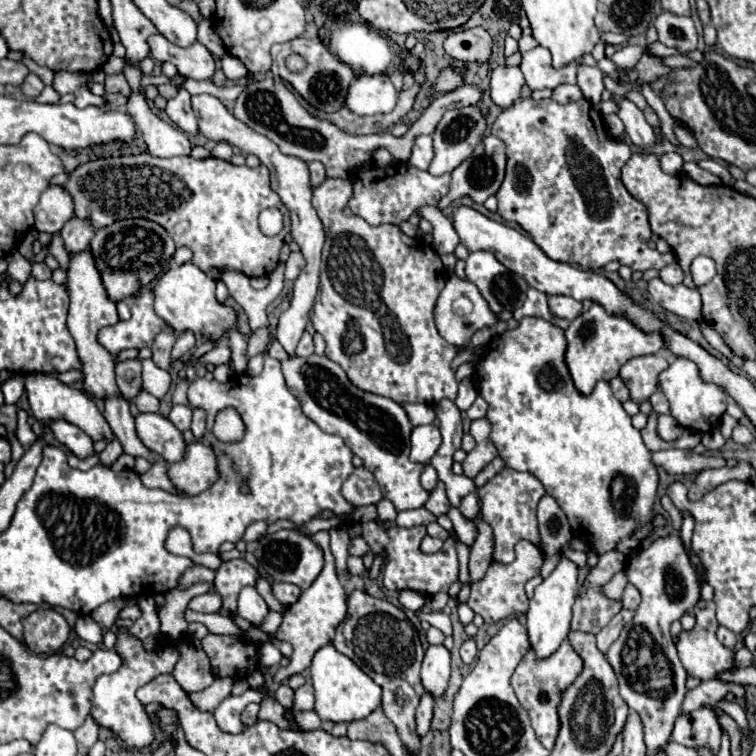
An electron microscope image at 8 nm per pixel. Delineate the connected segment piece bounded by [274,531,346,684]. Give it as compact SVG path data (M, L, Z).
M328 531L316 533L312 537L312 541L324 551L324 569L320 571L320 575L316 577L316 581L308 589L304 589L300 593L298 601L284 611L284 621L278 627L278 631L276 631L276 639L290 643L292 649L294 649L292 659L290 659L290 665L284 667L284 669L280 669L274 675L275 682L279 684L284 683L290 675L302 673L306 667L310 667L310 661L312 661L314 653L322 645L326 645L326 643L330 643L334 639L334 631L336 631L338 623L344 621L344 617L346 617L346 593L344 593L344 587L340 585L338 575L336 575L334 557L330 553L330 537L328 537Z

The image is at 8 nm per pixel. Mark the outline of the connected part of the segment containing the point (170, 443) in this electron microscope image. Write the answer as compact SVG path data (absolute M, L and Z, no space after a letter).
M138 413L136 433L140 441L168 463L180 461L184 457L184 437L182 433L160 413Z

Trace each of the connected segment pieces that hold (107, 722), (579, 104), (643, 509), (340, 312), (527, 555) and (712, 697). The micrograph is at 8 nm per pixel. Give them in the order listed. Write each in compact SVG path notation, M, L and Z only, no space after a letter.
M124 627L116 635L118 635L116 651L122 657L122 667L116 673L98 677L98 681L94 685L92 717L96 719L98 725L102 725L104 729L110 729L114 735L118 735L120 739L124 739L128 747L142 749L142 747L148 747L154 741L154 733L152 733L152 721L146 715L144 705L136 699L134 693L136 693L138 687L146 685L156 675L172 673L172 667L176 665L176 659L180 657L180 653L178 653L178 649L176 649L174 643L170 643L166 647L158 647L156 651L148 653L148 651L144 651L142 641L130 637Z
M532 97L516 101L498 115L492 125L492 135L504 141L508 159L506 177L496 193L498 213L506 221L514 221L528 231L534 243L550 259L580 265L590 271L598 271L610 261L620 261L634 271L652 267L660 271L662 267L676 263L674 253L658 253L648 247L650 225L646 219L646 207L636 201L620 181L620 169L630 159L632 151L608 135L602 115L590 105L590 101L580 99L566 105L552 99L534 101Z
M522 317L518 321L518 327L510 329L510 331L504 331L502 335L494 337L482 359L478 361L476 365L476 387L478 387L478 393L480 397L484 397L484 401L488 403L488 413L486 413L486 419L492 423L492 433L490 433L490 439L494 443L494 447L498 449L498 455L502 457L502 461L506 463L506 467L510 469L516 469L516 471L528 471L532 473L546 489L548 495L552 495L558 505L562 507L562 511L568 515L568 521L572 525L572 533L574 537L582 537L586 541L586 545L592 547L594 553L598 555L604 555L608 551L612 551L616 547L616 543L622 539L622 537L630 537L638 527L642 527L644 523L650 523L652 521L652 505L654 505L654 499L656 499L656 487L658 487L658 473L656 473L656 467L650 459L650 451L646 449L644 441L642 441L642 435L638 429L632 427L630 423L630 417L628 413L622 409L622 403L612 395L610 391L610 385L606 381L598 381L598 385L594 387L594 391L590 395L582 395L576 387L574 387L574 381L570 377L570 371L566 367L566 359L564 359L564 353L566 353L566 347L568 347L568 341L566 341L566 335L560 327L552 325L550 321L546 319L538 319L538 317Z
M326 179L314 189L312 205L324 225L326 243L320 265L320 289L314 305L312 325L326 339L326 357L336 361L362 391L388 397L398 405L438 403L444 397L454 401L458 383L450 367L458 353L448 345L434 325L434 303L444 289L444 265L428 243L412 239L398 225L368 225L358 215L344 215L352 197L352 179Z
M518 541L514 547L514 553L516 553L516 559L512 563L506 565L506 563L492 561L486 575L480 581L472 583L472 593L470 593L468 605L472 607L474 613L482 615L486 623L498 623L506 617L528 611L528 597L524 593L524 585L528 579L540 575L544 553L540 547L532 545L530 541Z
M718 679L714 681L702 681L696 689L688 691L686 693L686 699L684 699L684 705L682 705L682 711L684 713L692 713L696 709L702 709L702 707L716 707L716 703L720 699L724 699L724 695L728 691L736 691L737 687L737 697L744 697L745 690L742 685L734 685L734 683L722 683Z

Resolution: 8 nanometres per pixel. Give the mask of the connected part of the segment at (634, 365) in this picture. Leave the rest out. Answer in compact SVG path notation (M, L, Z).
M644 355L634 357L620 369L620 379L626 383L630 391L630 399L634 403L648 401L650 395L658 389L656 375L668 367L668 361L660 355Z

